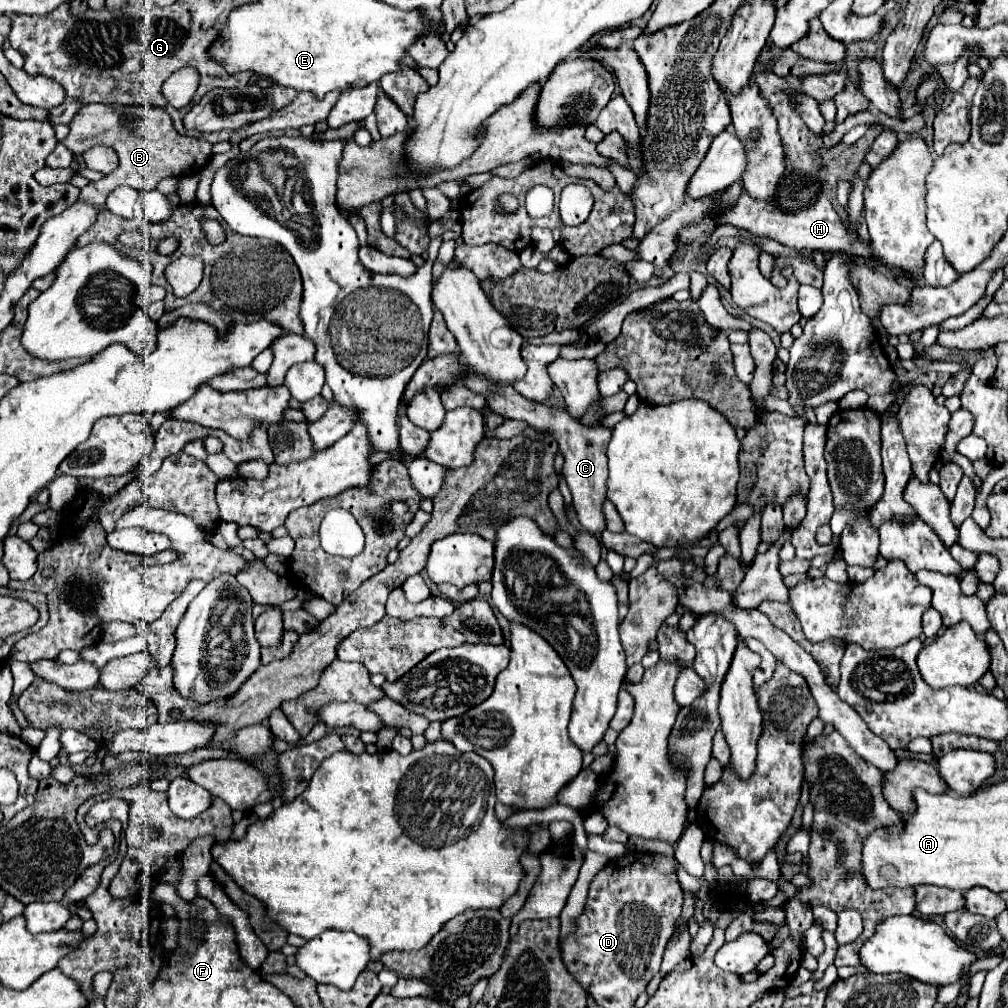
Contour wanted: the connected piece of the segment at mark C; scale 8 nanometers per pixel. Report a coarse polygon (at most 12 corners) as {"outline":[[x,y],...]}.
{"outline":[[471,366],[459,382],[505,420],[547,430],[579,524],[605,530],[611,430],[531,402]]}

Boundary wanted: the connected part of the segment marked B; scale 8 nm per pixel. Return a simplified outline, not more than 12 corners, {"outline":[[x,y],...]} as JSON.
{"outline":[[87,104],[63,144],[117,152],[118,167],[81,189],[105,206],[125,184],[155,190],[207,166],[211,144],[179,136],[151,106]]}

